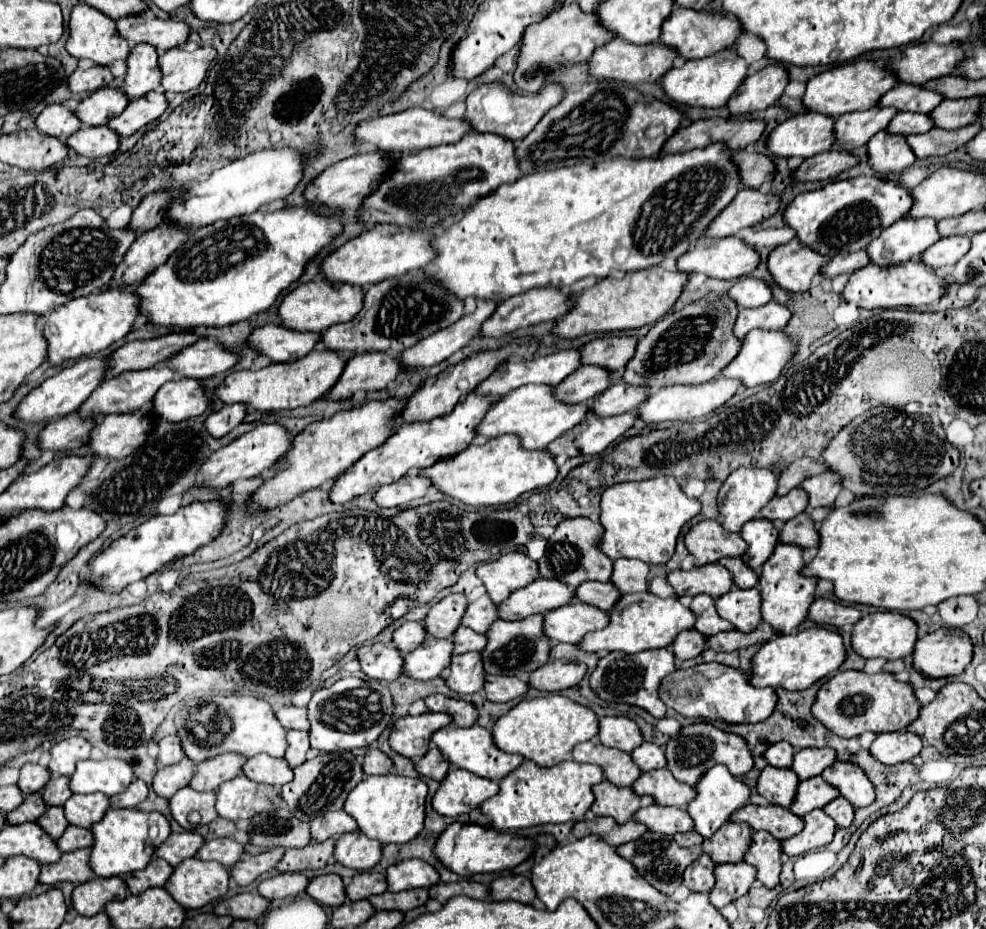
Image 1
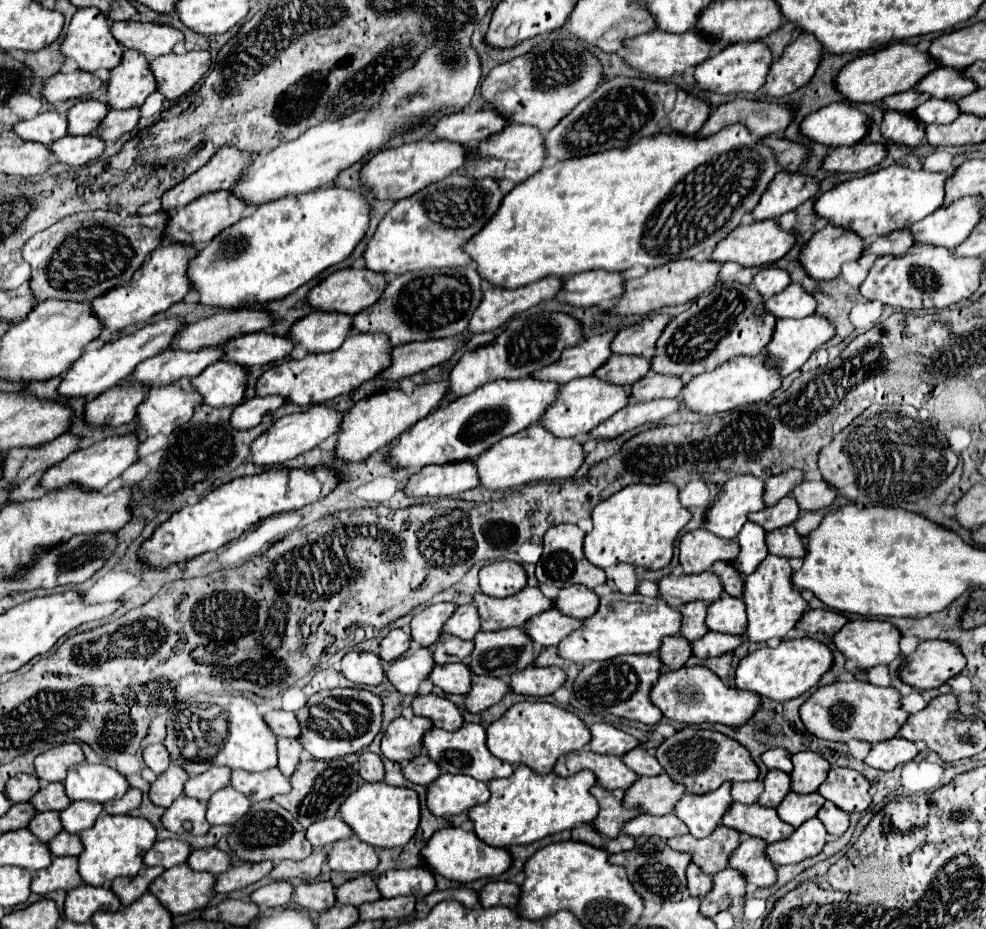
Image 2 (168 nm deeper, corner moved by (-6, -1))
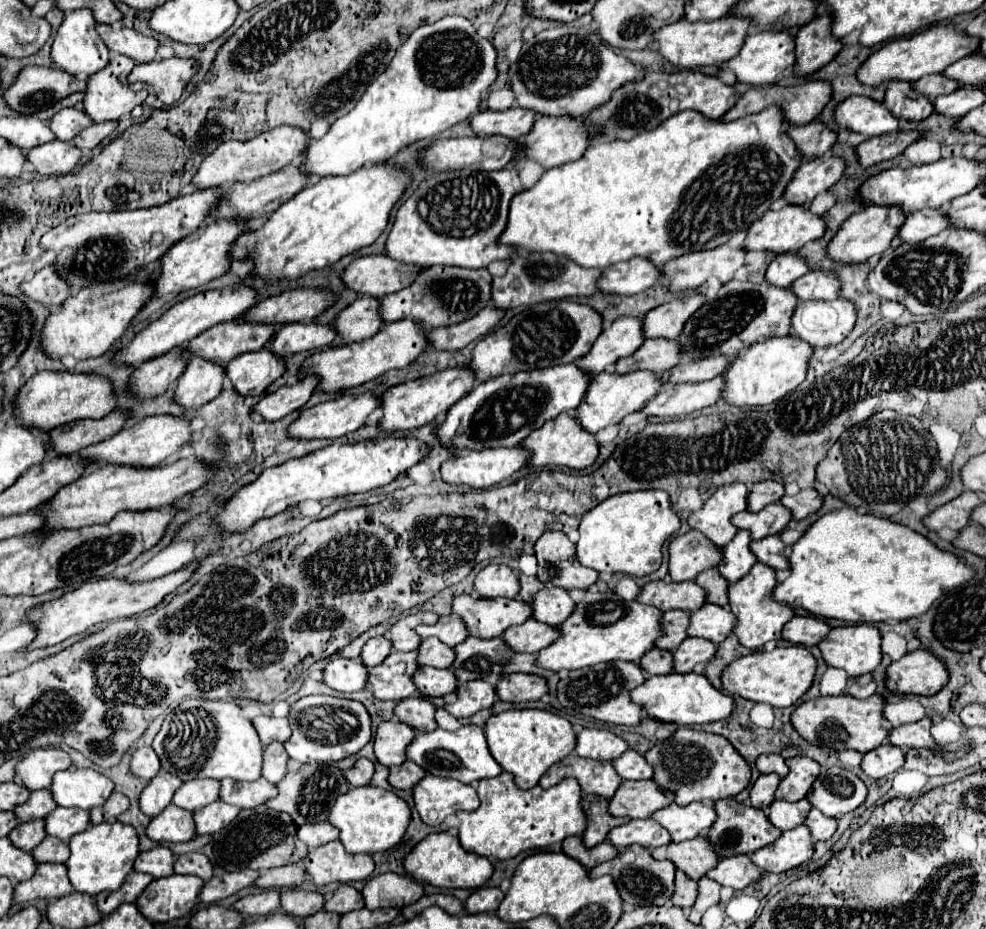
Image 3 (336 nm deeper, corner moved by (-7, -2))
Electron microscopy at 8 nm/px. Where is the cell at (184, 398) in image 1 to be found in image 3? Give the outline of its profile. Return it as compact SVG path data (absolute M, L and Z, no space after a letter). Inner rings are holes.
M260 349L242 353L234 361L226 363L226 375L240 395L260 395L270 383L284 375L286 363L282 357Z

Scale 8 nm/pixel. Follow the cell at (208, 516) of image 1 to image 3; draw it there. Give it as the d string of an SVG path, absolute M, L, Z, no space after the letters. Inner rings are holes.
M382 437L358 441L354 445L332 443L320 451L314 451L300 459L290 459L278 467L266 469L254 483L242 487L232 501L226 503L222 513L216 517L220 527L228 533L244 531L252 527L258 519L272 517L298 505L306 499L336 499L350 493L372 491L392 483L400 473L422 461L430 453L430 447L414 437Z

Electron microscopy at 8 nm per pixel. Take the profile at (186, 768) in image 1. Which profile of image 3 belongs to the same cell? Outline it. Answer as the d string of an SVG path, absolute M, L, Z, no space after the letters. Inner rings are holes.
M158 773L150 783L144 787L140 795L140 809L148 817L156 817L164 811L166 805L170 805L174 791L182 785L182 781L176 775L170 773Z

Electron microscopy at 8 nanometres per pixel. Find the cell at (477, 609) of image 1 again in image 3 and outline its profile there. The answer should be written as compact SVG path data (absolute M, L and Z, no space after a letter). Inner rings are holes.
M456 615L440 617L438 623L434 623L434 625L420 625L416 629L416 633L422 639L426 639L426 637L438 637L442 643L446 643L450 647L456 647L458 643L462 643L468 637L462 619L456 617Z

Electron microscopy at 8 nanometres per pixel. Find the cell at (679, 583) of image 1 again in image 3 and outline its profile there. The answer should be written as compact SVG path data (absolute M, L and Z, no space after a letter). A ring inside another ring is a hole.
M650 581L642 585L638 593L638 603L652 605L660 611L682 609L682 611L696 611L704 605L706 593L694 581L686 583L664 583L664 581Z

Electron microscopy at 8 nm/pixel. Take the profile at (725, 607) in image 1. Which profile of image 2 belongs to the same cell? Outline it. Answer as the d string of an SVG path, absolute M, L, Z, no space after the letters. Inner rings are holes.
M721 596L715 600L707 610L707 626L709 630L723 632L723 634L745 634L747 628L747 612L745 602L735 596Z

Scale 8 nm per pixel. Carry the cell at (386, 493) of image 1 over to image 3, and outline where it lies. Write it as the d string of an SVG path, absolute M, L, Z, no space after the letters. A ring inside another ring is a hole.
M522 445L502 449L464 451L462 455L442 463L442 479L446 483L462 483L474 489L488 489L508 479L514 471L528 465L530 451Z

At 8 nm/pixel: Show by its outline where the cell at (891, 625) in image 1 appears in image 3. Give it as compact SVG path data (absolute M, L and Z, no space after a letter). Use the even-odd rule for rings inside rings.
M846 625L832 629L818 647L828 667L844 669L848 677L860 677L878 667L880 641L880 631L872 625Z

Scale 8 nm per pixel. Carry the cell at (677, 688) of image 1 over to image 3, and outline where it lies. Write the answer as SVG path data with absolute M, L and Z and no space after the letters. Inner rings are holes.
M698 673L652 675L638 689L630 693L630 699L642 705L648 717L676 725L702 725L702 723L722 721L734 709L734 701L728 695L716 691L710 685L710 681Z

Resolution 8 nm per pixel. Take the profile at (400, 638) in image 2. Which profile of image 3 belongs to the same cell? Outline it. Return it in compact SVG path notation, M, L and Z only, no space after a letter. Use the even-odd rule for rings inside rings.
M380 635L380 637L370 639L370 641L362 647L360 659L362 659L362 663L364 663L368 669L372 669L372 667L376 667L378 663L382 663L382 661L390 655L390 651L392 651L390 641L388 641L384 635Z

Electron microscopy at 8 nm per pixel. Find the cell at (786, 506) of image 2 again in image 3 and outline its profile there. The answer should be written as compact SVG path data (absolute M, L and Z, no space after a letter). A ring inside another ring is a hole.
M770 503L758 513L742 511L732 517L734 527L740 531L748 531L750 539L754 539L754 541L784 531L784 527L788 525L790 519L792 519L792 515L788 513L788 509L784 509L784 505L778 505L778 503Z

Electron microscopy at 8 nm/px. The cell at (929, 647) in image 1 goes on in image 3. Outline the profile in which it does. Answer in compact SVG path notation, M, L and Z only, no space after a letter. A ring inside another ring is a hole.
M918 649L892 661L886 669L886 689L898 695L934 695L948 681L944 663L930 651Z

